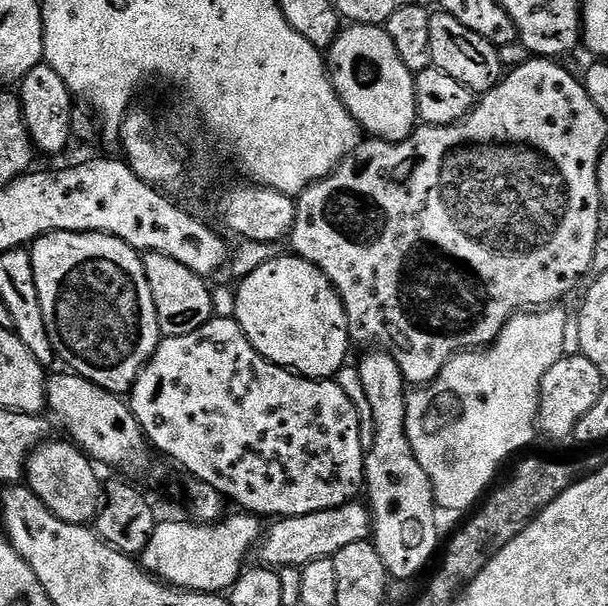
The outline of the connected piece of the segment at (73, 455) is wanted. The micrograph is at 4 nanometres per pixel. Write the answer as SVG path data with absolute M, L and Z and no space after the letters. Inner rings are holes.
M46 441L29 457L24 478L27 486L45 502L47 509L68 523L89 525L101 512L101 504L105 502L105 487L97 476L98 468L80 447L72 442L53 443ZM29 479L29 480L28 480Z

